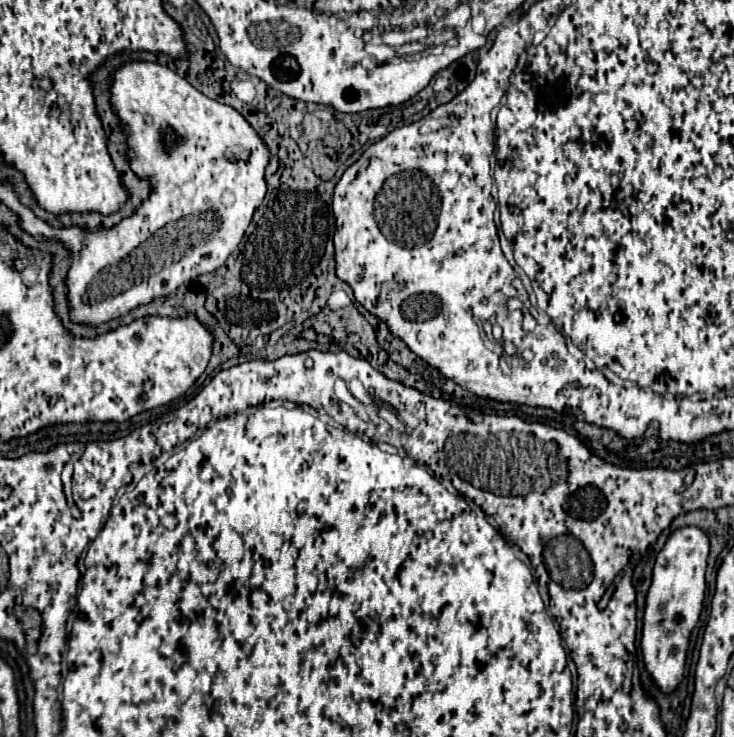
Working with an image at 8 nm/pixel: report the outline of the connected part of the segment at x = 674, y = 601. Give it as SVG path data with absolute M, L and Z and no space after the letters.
M680 528L674 534L670 534L666 546L662 548L654 564L652 586L646 596L646 610L642 618L642 654L650 676L654 678L656 686L664 692L672 692L682 680L690 634L702 612L708 548L708 538L700 528Z

